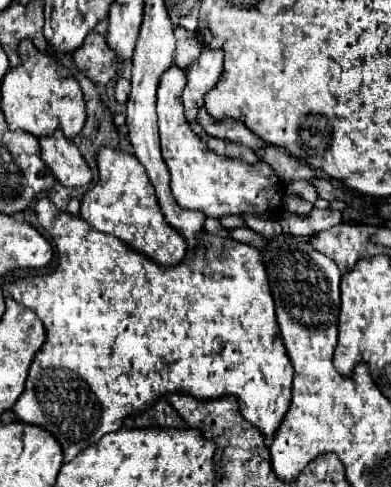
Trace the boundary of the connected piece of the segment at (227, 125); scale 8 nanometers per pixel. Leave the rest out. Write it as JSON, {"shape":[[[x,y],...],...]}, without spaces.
{"shape":[[[204,109],[198,113],[198,123],[212,137],[220,137],[220,139],[226,139],[226,141],[242,143],[242,145],[246,145],[246,147],[250,147],[254,151],[268,145],[260,137],[256,137],[254,133],[250,133],[250,129],[246,129],[242,123],[232,121],[232,119],[214,119]]]}

